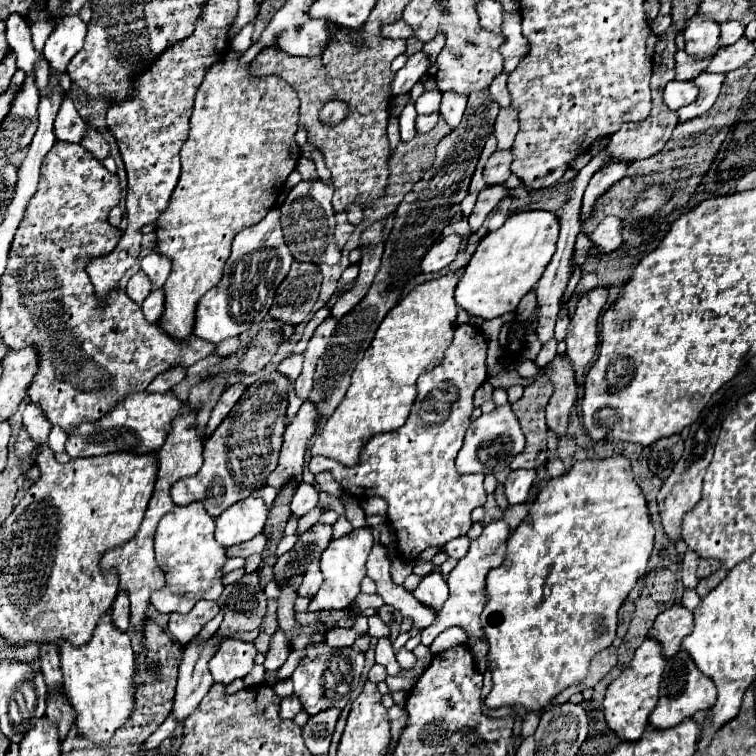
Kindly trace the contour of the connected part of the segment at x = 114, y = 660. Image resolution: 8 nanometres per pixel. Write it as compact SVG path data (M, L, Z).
M106 614L100 618L88 644L78 648L70 646L68 642L60 644L60 668L64 674L64 694L76 712L74 726L78 734L96 746L108 744L114 732L128 722L136 704L136 670L128 634L114 628L110 614Z

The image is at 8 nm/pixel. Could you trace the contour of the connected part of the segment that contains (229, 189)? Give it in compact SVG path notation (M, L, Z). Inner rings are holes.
M228 52L226 58L216 62L216 66L206 74L196 94L188 140L180 150L180 182L172 192L168 210L164 210L154 222L156 248L172 260L172 272L164 284L164 314L160 316L158 326L176 342L190 340L196 302L216 286L216 282L220 282L234 236L240 230L258 224L268 210L274 208L276 198L280 196L280 186L284 186L300 158L300 148L294 142L300 102L294 88L278 76L250 76L248 64L238 64L238 58L240 54Z

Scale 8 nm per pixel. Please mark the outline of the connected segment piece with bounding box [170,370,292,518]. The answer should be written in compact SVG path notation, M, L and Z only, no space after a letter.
M278 370L272 372L270 382L254 382L246 388L240 402L230 410L224 422L204 442L204 464L198 474L178 480L172 486L172 500L176 506L202 502L210 516L220 516L226 508L252 496L266 484L268 474L278 464L282 434L286 430L286 408L292 380Z

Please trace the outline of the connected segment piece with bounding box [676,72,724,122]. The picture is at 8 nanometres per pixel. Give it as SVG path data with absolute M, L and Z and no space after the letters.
M704 72L704 74L696 76L692 82L698 86L698 98L692 104L688 104L688 106L684 106L684 108L680 108L676 112L680 122L696 118L696 116L700 116L700 114L704 114L704 112L708 112L712 108L712 104L716 102L716 98L720 94L720 86L724 82L724 74Z

